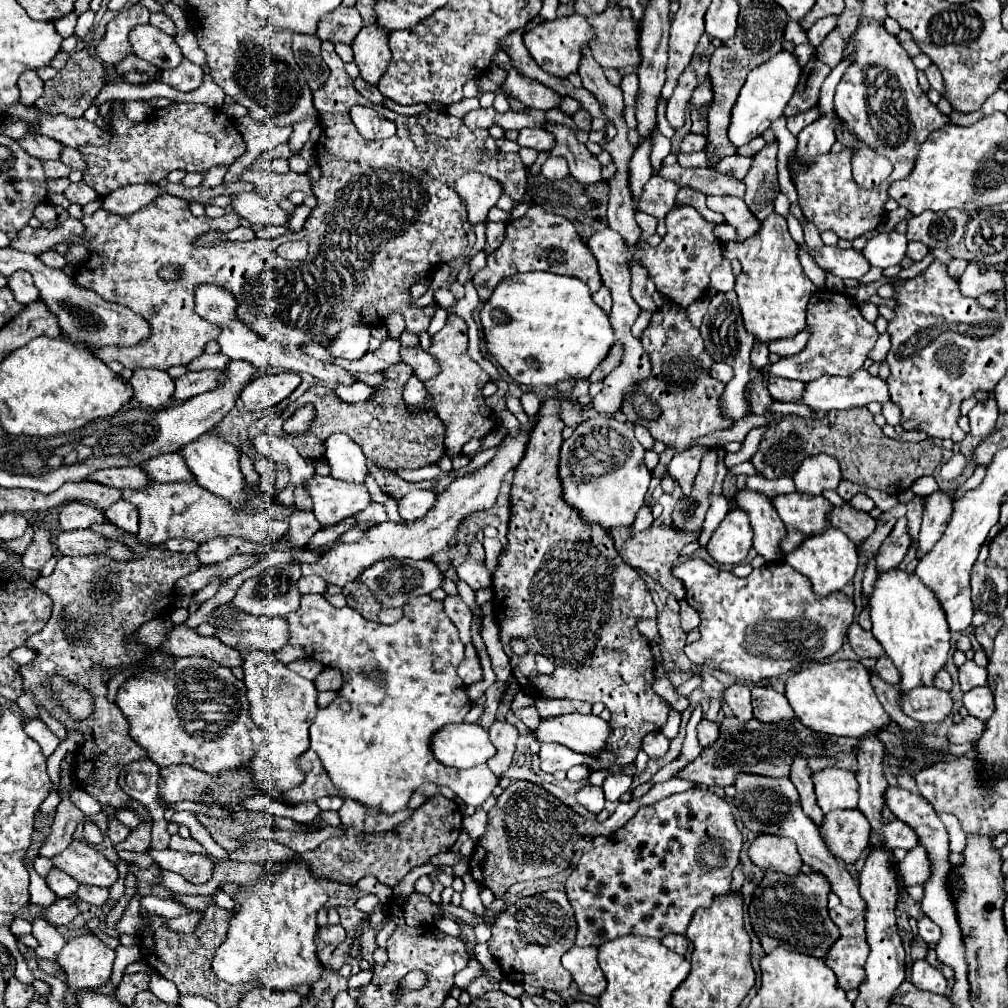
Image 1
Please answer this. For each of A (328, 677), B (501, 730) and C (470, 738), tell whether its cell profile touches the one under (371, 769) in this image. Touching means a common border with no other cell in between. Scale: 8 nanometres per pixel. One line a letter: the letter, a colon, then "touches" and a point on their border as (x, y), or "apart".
A: touches (340, 672)
B: touches (491, 771)
C: touches (440, 761)

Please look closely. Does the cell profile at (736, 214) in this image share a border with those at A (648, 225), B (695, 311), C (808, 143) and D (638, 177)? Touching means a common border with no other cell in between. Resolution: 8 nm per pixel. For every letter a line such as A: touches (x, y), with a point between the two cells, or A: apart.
A: apart
B: apart
C: apart
D: apart

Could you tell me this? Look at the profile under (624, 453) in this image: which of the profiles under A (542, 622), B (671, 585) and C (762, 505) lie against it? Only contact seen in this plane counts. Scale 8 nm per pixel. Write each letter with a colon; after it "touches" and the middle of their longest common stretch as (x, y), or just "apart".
A: touches (571, 504)
B: touches (620, 527)
C: apart

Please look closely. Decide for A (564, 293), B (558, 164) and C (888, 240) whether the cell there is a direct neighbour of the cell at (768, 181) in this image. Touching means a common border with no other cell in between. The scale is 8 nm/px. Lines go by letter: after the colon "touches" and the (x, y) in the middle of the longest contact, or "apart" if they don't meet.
A: apart
B: apart
C: apart

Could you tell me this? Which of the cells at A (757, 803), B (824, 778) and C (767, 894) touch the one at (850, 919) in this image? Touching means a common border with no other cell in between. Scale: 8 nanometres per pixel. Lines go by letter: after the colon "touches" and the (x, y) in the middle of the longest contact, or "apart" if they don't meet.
A: touches (851, 908)
B: apart
C: touches (838, 933)

